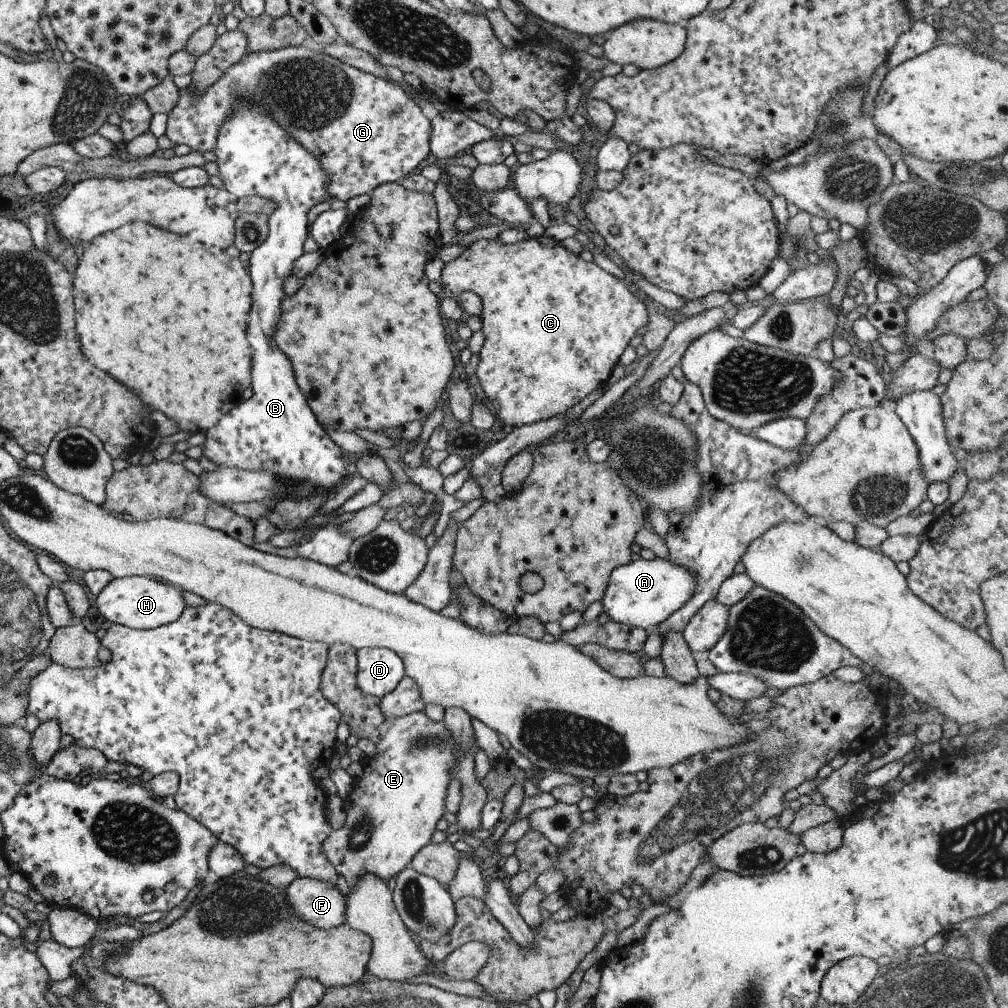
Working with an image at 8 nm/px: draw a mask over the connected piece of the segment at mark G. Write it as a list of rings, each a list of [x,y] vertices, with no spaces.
[[[308,41],[297,46],[285,46],[271,52],[245,52],[244,60],[233,62],[213,84],[201,94],[195,94],[189,86],[178,90],[178,100],[167,112],[164,134],[174,145],[185,144],[191,151],[213,152],[217,130],[225,124],[233,112],[237,100],[247,98],[253,106],[267,110],[269,116],[307,152],[319,160],[327,176],[325,192],[327,202],[345,202],[353,196],[370,193],[379,184],[400,182],[426,159],[430,153],[428,138],[430,120],[421,112],[415,101],[395,82],[387,82],[373,74],[357,70],[321,51]]]

